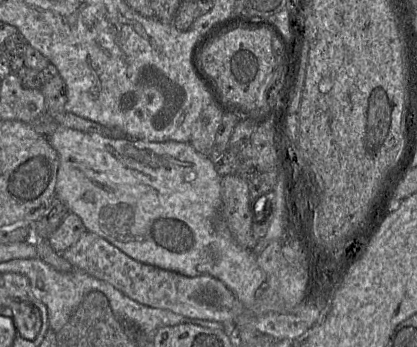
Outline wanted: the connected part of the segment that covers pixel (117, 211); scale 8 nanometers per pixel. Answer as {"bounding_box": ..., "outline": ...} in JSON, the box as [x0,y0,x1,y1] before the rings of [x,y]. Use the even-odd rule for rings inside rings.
{"bounding_box":[29,116,267,311],"outline":[[[51,116],[42,120],[37,119],[29,124],[34,124],[34,129],[39,134],[46,136],[50,145],[57,151],[59,156],[59,168],[55,196],[65,204],[69,212],[72,212],[81,218],[87,231],[106,239],[126,255],[141,263],[174,271],[188,277],[197,277],[200,275],[213,276],[222,281],[234,293],[247,311],[250,311],[251,308],[256,305],[258,297],[262,294],[262,288],[260,288],[260,286],[266,281],[267,275],[258,265],[255,252],[240,246],[233,238],[226,223],[220,217],[221,177],[216,172],[214,164],[208,156],[203,156],[198,153],[189,142],[150,142],[130,137],[108,138],[97,133],[84,133],[59,126]]]}

